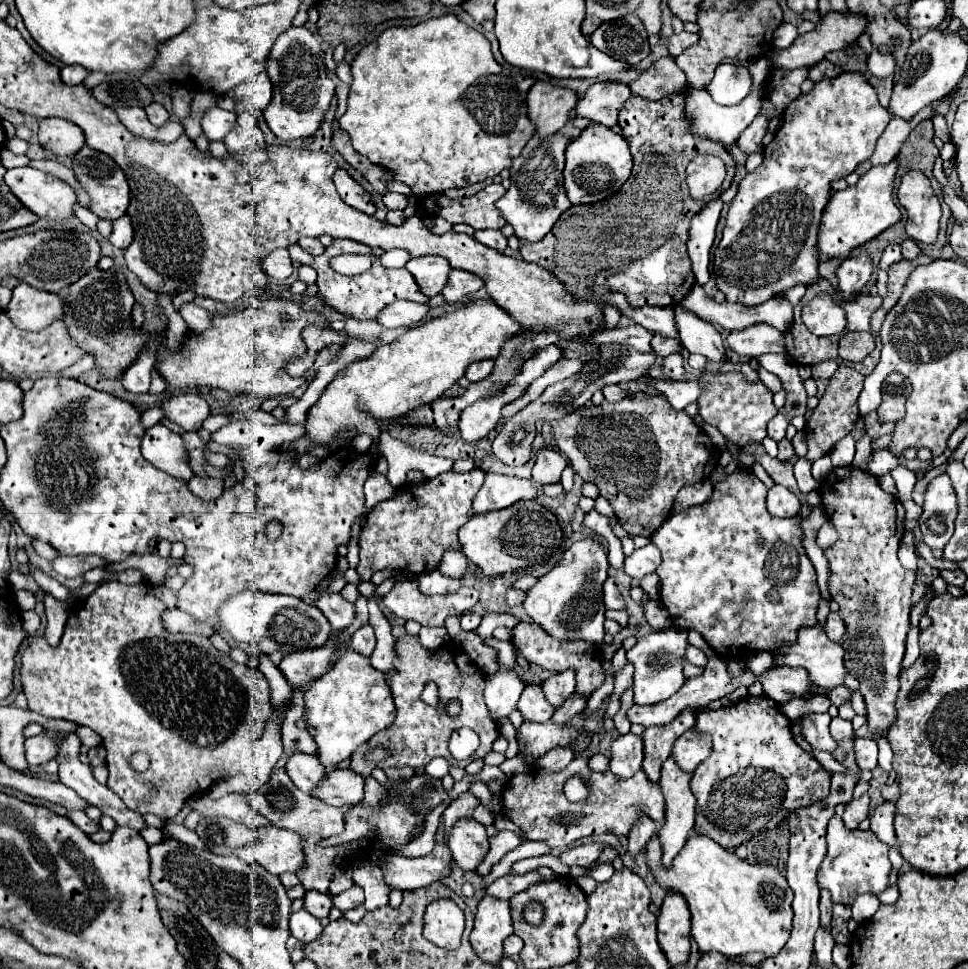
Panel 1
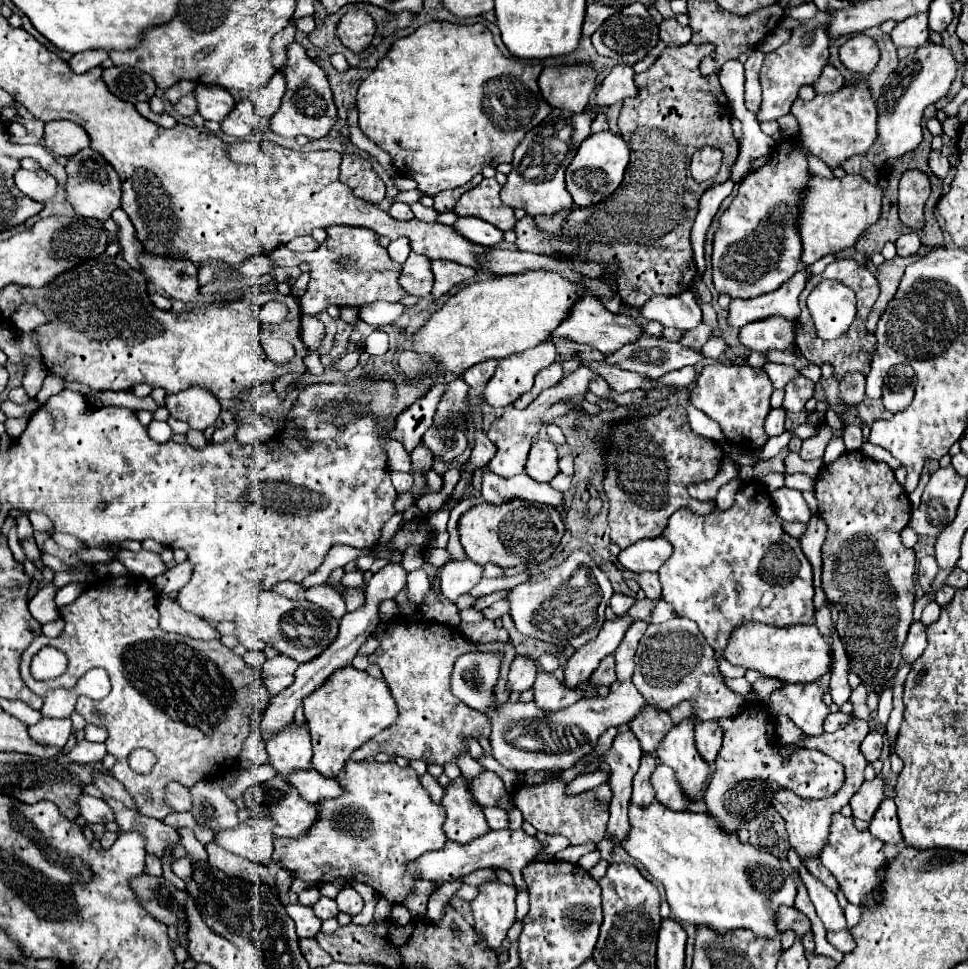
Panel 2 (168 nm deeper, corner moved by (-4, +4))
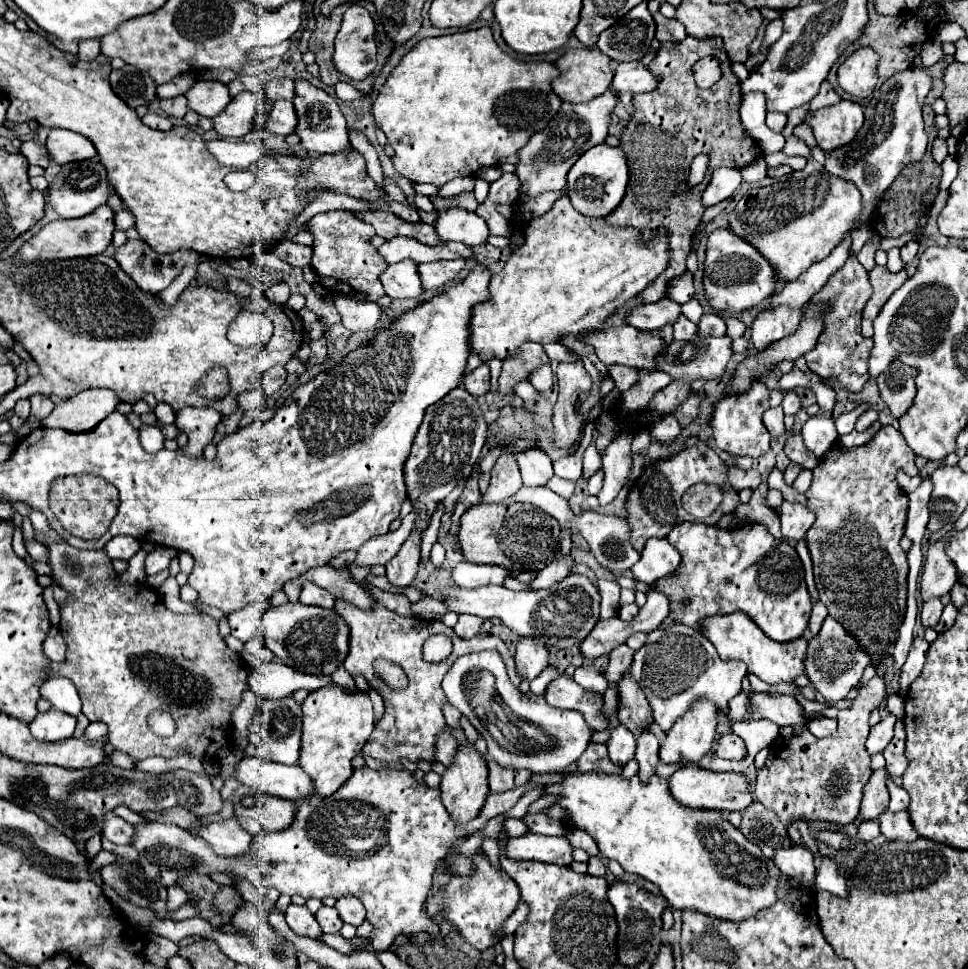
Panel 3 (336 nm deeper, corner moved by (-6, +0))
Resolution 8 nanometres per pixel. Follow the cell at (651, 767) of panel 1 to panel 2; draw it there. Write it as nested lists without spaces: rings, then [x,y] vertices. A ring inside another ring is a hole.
[[[646,706],[634,720],[630,720],[630,730],[636,734],[636,738],[642,744],[644,752],[654,752],[664,738],[664,734],[674,726],[670,716],[666,712],[660,712],[652,706]]]

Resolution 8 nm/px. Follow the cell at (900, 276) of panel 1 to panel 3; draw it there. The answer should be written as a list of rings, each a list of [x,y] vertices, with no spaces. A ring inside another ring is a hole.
[[[874,266],[872,274],[870,274],[870,284],[872,284],[874,292],[872,292],[872,298],[868,300],[868,304],[862,312],[862,336],[872,338],[872,334],[874,334],[872,320],[878,316],[878,312],[882,310],[886,300],[906,282],[906,278],[908,278],[906,270],[900,270],[900,272],[892,274],[884,266]]]

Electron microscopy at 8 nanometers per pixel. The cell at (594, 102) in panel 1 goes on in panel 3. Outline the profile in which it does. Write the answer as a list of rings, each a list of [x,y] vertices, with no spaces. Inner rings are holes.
[[[622,62],[616,66],[612,88],[622,94],[642,94],[642,92],[652,92],[656,88],[656,78],[648,72],[648,68],[642,66],[642,62]]]

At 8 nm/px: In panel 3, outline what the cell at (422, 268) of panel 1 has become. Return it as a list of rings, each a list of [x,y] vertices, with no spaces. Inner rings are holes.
[[[402,260],[390,264],[380,276],[384,290],[392,298],[418,298],[422,294],[422,282],[418,274],[418,264],[414,260]]]

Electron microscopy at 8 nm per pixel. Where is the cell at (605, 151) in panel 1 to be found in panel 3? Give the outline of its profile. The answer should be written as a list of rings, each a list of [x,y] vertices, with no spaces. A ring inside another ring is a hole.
[[[600,144],[584,152],[580,160],[570,168],[566,192],[570,196],[572,206],[584,216],[606,216],[620,204],[626,192],[626,184],[628,184],[628,166],[624,152],[620,148]]]

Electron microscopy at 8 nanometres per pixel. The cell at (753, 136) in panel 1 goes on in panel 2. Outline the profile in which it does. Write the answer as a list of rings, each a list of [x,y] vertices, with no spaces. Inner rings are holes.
[[[816,12],[814,18],[800,20],[800,26],[796,26],[790,34],[790,38],[774,52],[766,54],[766,60],[762,64],[760,72],[760,84],[762,84],[762,110],[756,114],[758,122],[766,120],[778,120],[780,116],[790,112],[790,106],[798,98],[798,90],[804,84],[814,84],[818,76],[822,74],[822,68],[828,64],[828,46],[830,36],[826,32],[826,24],[830,24],[830,14]]]

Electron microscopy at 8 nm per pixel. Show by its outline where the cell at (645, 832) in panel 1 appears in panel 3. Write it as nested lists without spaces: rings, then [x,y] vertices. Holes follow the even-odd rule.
[[[646,730],[638,736],[638,748],[636,748],[636,760],[638,760],[638,776],[642,782],[650,780],[650,776],[656,774],[656,766],[660,764],[658,758],[658,738],[652,730]]]

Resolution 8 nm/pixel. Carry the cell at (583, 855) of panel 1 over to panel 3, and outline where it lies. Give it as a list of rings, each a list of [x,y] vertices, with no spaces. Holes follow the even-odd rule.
[[[618,726],[616,730],[612,730],[612,736],[606,742],[606,746],[608,746],[610,760],[618,766],[624,766],[626,762],[630,762],[634,758],[636,738],[624,726]]]

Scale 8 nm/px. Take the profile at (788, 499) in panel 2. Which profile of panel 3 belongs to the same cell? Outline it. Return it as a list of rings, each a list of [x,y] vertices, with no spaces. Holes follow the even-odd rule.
[[[782,502],[780,506],[780,520],[782,520],[782,534],[788,540],[802,540],[808,532],[808,528],[814,522],[814,514],[798,504],[798,502]]]

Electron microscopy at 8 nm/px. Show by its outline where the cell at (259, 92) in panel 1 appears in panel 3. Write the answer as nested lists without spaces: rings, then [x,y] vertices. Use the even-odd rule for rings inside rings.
[[[276,100],[272,102],[268,114],[266,114],[266,130],[272,134],[288,136],[294,132],[296,126],[296,112],[294,104],[288,100]]]

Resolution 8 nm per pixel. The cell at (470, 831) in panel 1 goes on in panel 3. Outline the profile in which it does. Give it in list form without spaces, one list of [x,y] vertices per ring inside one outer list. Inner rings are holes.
[[[460,744],[458,746],[458,754],[454,758],[454,762],[448,766],[446,774],[442,776],[442,784],[440,784],[440,792],[442,792],[442,804],[446,806],[450,818],[456,824],[468,824],[470,820],[474,820],[488,796],[488,766],[486,762],[480,758],[480,754],[476,752],[474,744]]]

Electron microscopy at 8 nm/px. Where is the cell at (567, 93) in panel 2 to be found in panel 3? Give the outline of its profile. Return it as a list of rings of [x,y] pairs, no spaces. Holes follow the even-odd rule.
[[[568,50],[554,64],[560,76],[552,80],[552,90],[562,102],[580,104],[604,94],[612,82],[610,58],[600,50]]]

